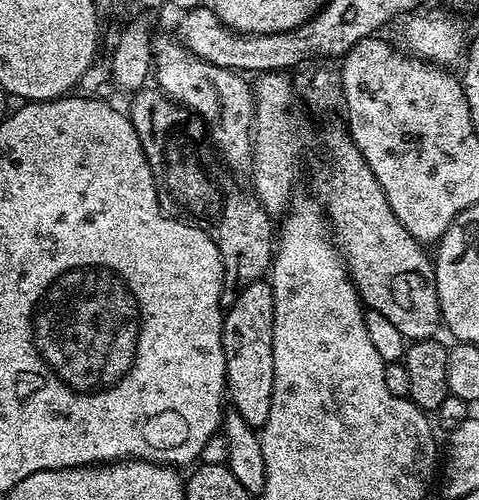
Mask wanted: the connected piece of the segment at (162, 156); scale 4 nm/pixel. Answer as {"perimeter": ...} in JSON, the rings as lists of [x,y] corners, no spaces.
{"perimeter":[[[154,86],[139,88],[129,97],[128,115],[136,134],[142,143],[144,154],[148,158],[148,166],[152,170],[154,185],[158,191],[158,201],[167,216],[177,216],[187,224],[195,224],[204,230],[216,242],[220,250],[220,258],[226,275],[225,283],[241,290],[252,282],[263,279],[269,273],[276,251],[276,224],[271,213],[267,212],[257,199],[245,196],[238,189],[233,175],[222,163],[209,135],[206,123],[195,112],[177,104],[169,96]]]}

